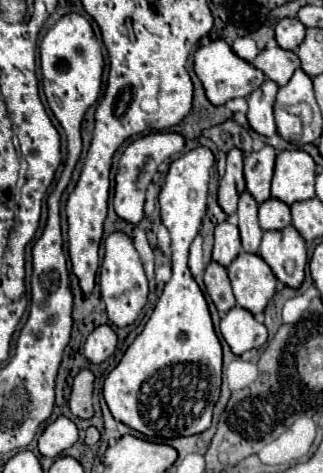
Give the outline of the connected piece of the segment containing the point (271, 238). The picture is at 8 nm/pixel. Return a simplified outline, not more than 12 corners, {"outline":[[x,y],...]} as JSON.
{"outline":[[295,227],[263,233],[259,257],[293,289],[307,249]]}

